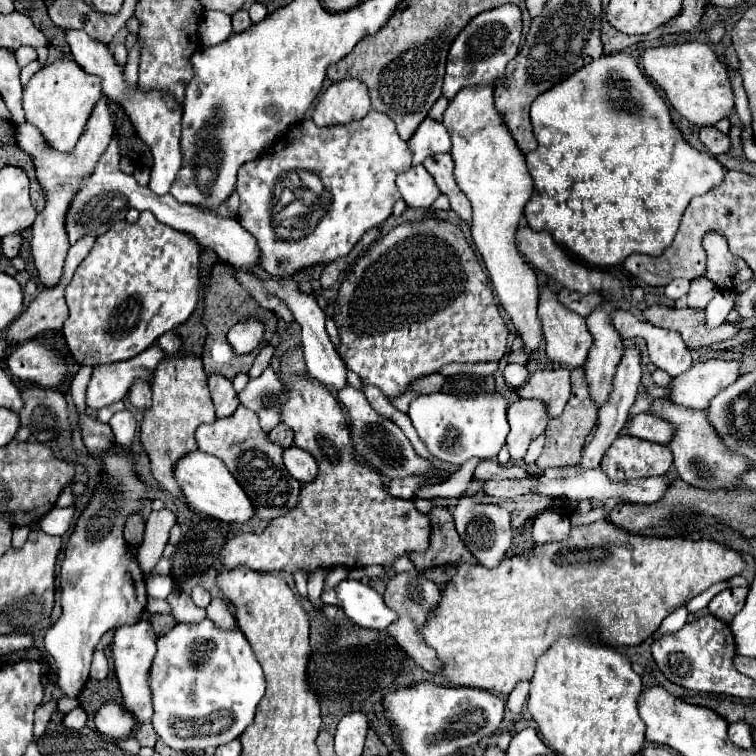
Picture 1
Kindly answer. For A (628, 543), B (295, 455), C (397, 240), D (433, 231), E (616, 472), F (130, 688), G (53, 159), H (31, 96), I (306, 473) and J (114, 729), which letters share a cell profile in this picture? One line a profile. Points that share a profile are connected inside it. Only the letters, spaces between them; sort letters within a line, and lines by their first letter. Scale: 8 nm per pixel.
A
B I
C D
E
F
G
H
J

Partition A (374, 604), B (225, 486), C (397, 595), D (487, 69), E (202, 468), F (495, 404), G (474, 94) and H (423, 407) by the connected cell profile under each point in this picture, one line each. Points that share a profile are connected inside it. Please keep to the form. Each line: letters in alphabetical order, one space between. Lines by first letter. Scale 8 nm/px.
A
B E
C
D
F H
G

